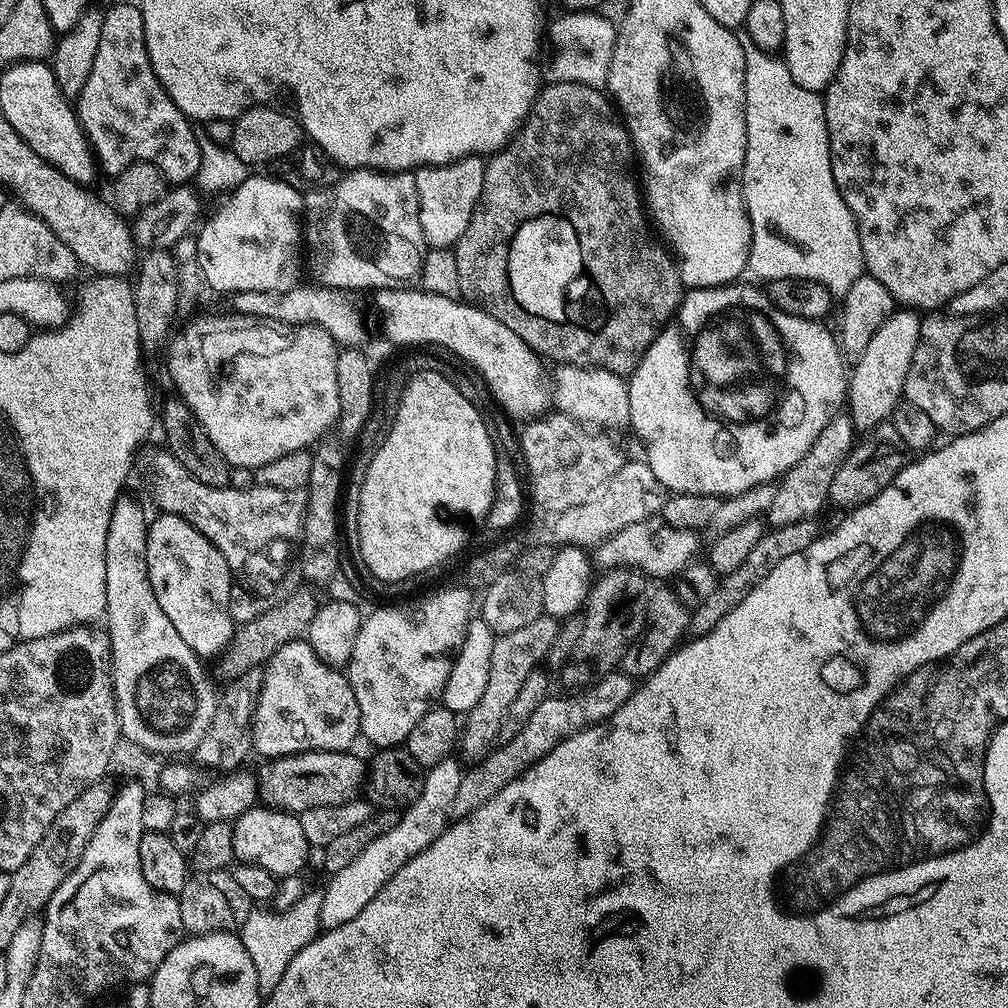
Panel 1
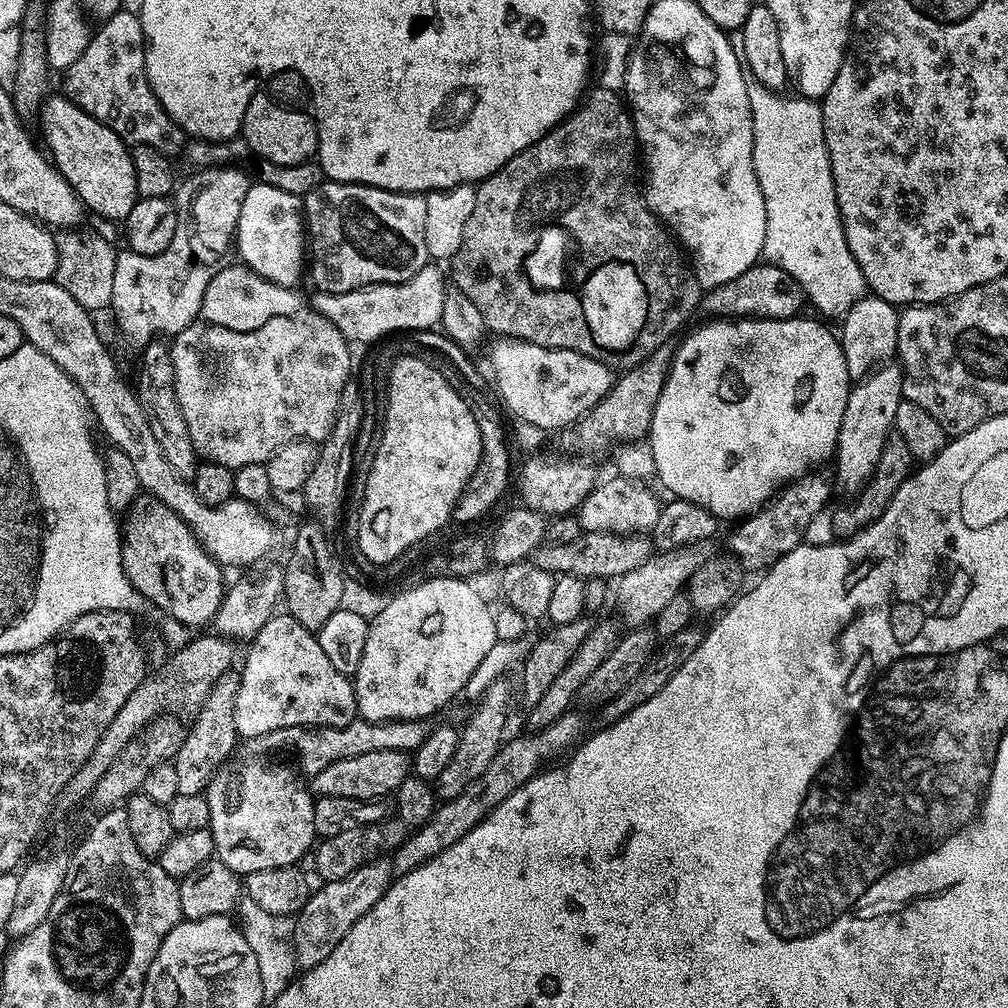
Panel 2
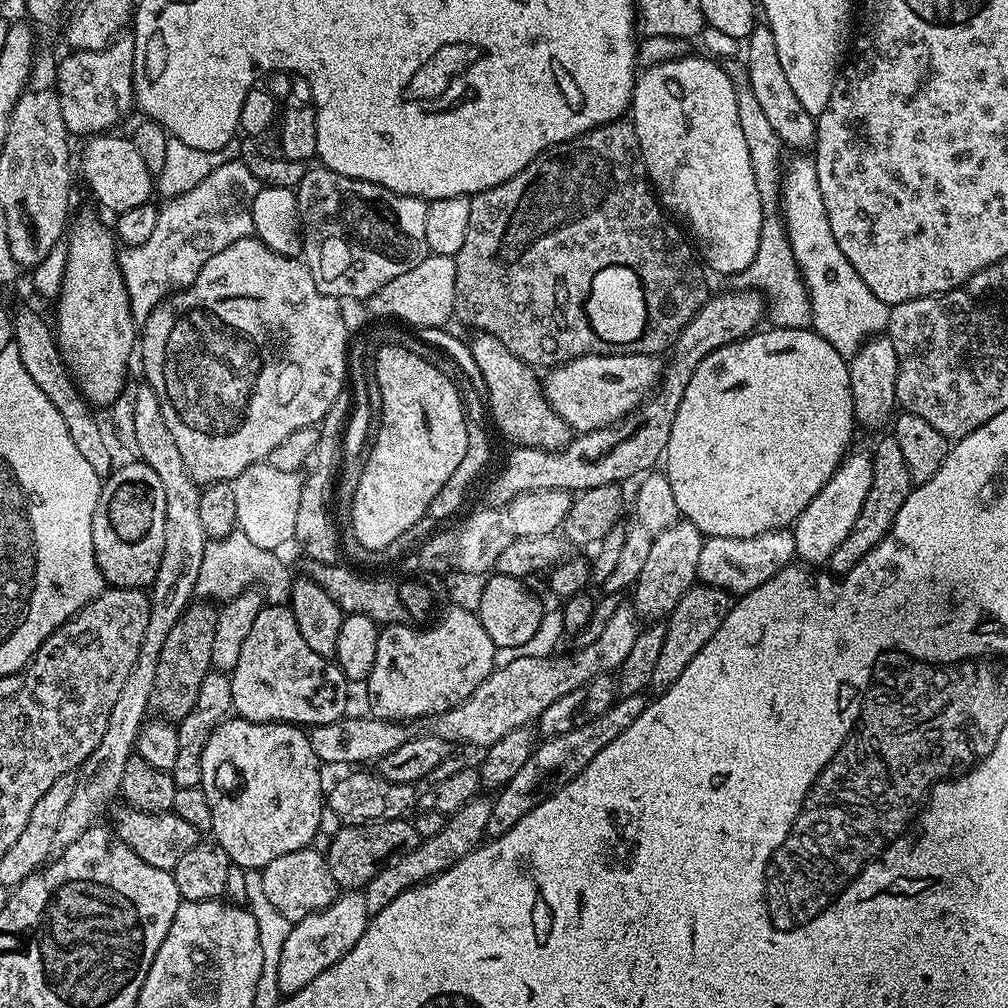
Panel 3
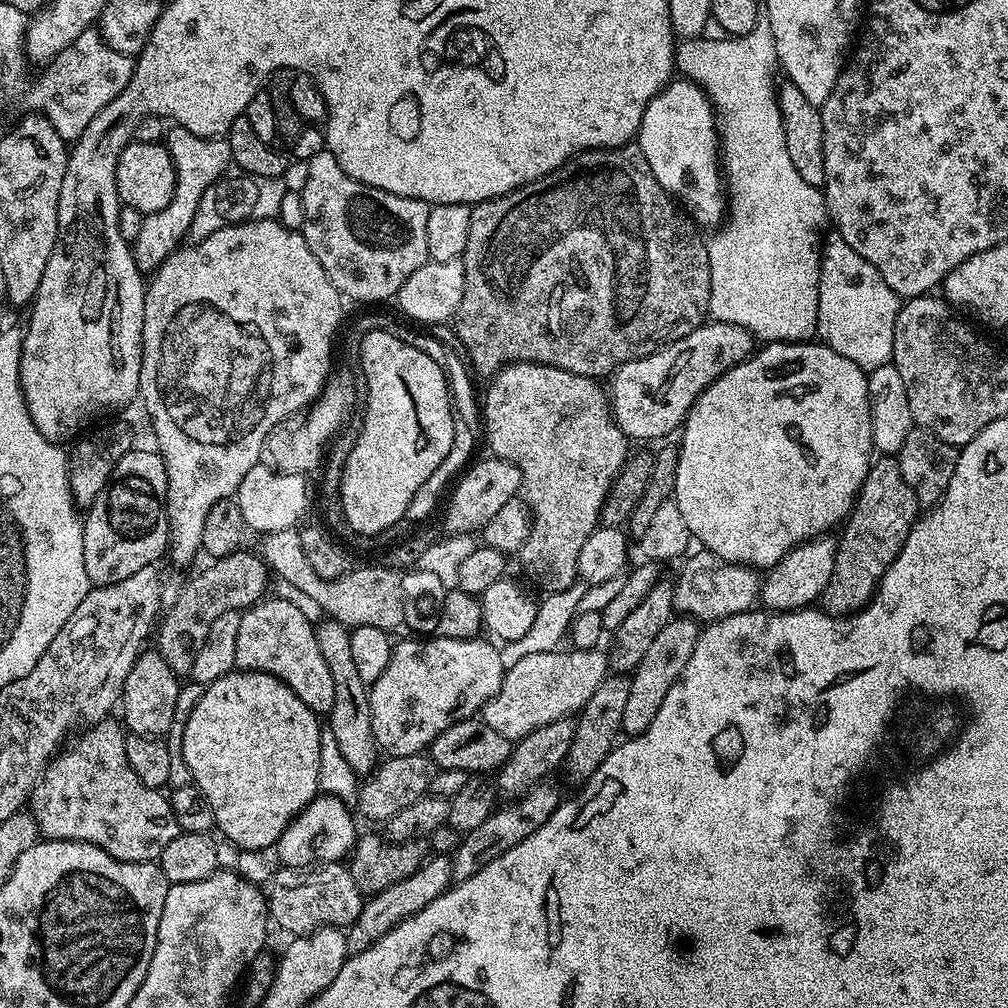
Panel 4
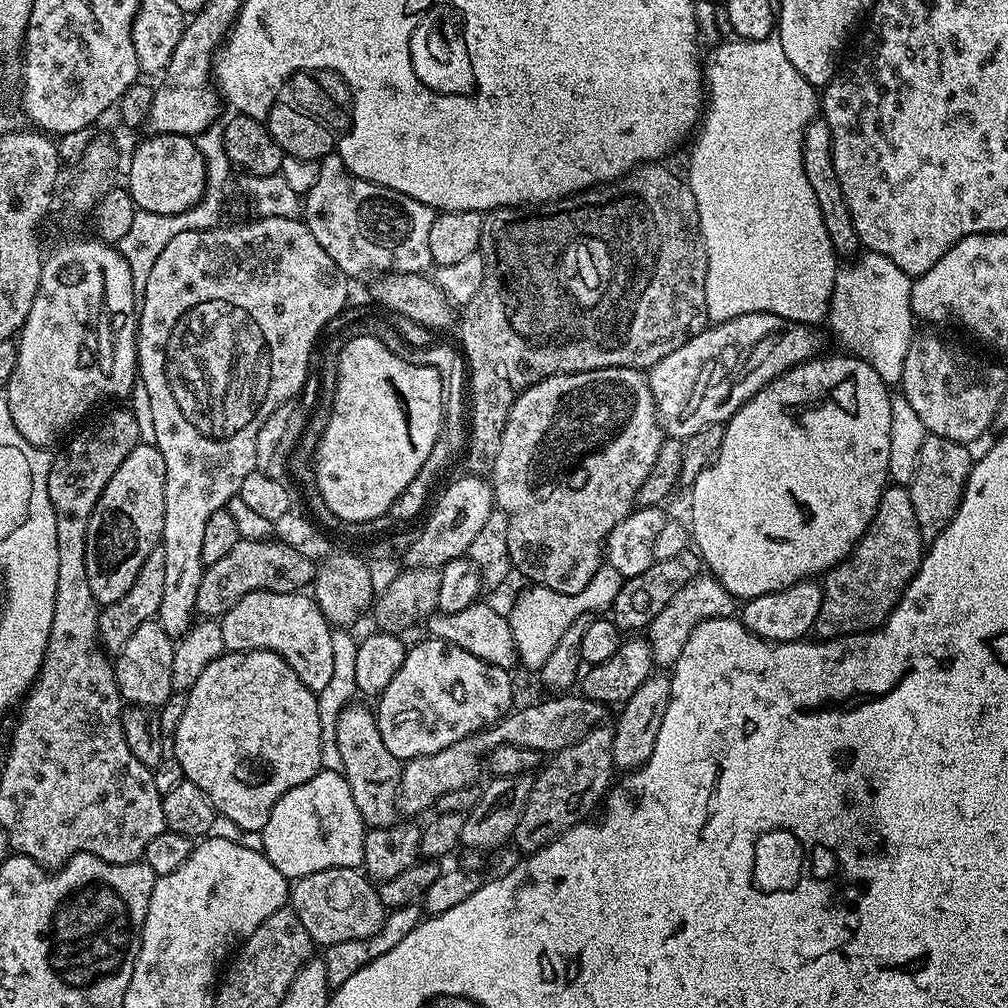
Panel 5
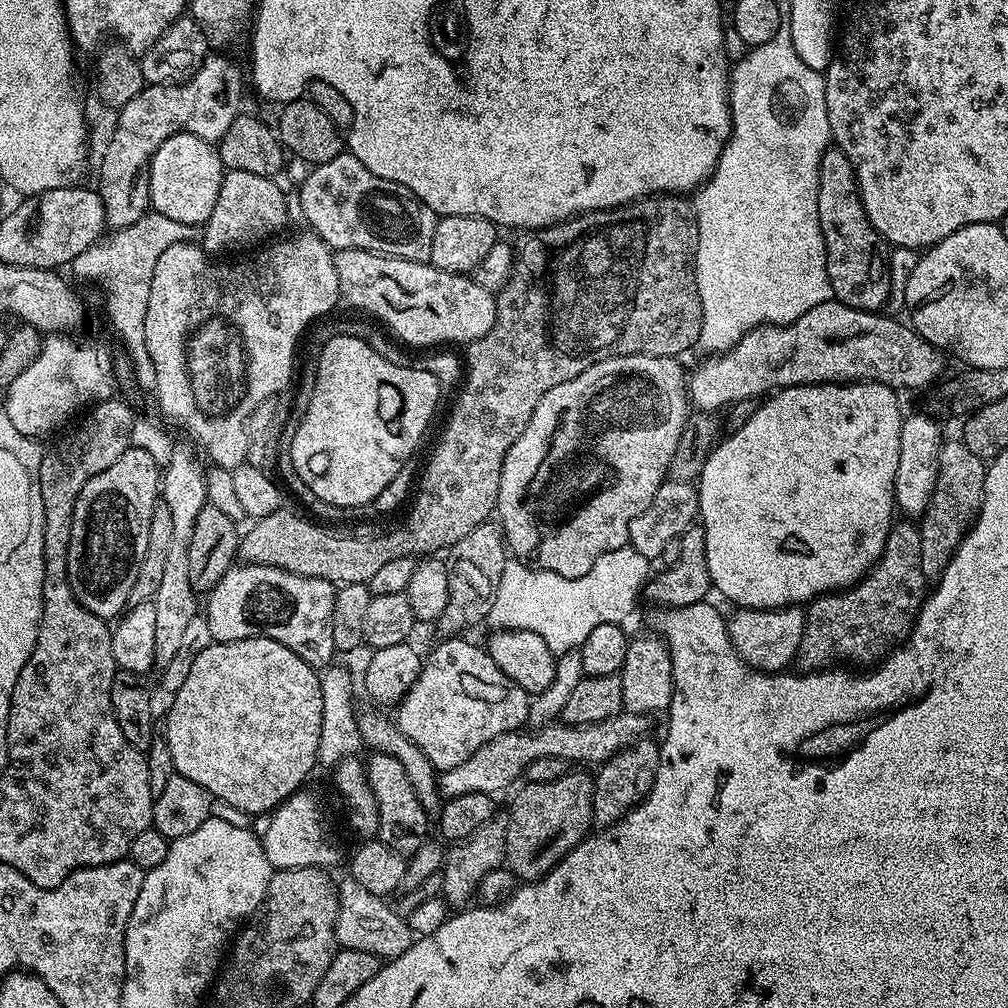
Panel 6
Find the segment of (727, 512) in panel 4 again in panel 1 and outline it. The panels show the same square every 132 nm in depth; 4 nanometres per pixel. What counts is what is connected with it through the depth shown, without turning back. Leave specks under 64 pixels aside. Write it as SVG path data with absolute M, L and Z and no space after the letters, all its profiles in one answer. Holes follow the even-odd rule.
M733 282L730 284L722 284L718 288L694 288L691 289L681 299L679 309L675 317L664 325L664 328L658 335L656 341L652 343L646 350L646 354L640 359L640 364L630 374L630 379L627 381L629 390L630 402L630 420L631 431L636 431L642 439L648 443L648 456L646 455L646 463L650 470L654 470L654 478L658 478L658 482L669 493L675 494L678 492L685 492L686 494L706 494L707 496L726 497L734 494L742 494L746 490L750 490L759 484L770 484L779 481L785 472L790 471L806 454L806 450L810 450L810 446L814 446L814 438L818 438L818 434L822 434L822 426L826 426L826 422L830 422L833 416L837 415L845 407L846 397L848 394L848 378L849 373L846 371L846 364L844 368L845 357L842 355L842 349L838 343L837 337L828 328L823 328L825 325L819 320L807 320L806 318L798 318L794 314L786 314L782 310L778 310L773 306L772 301L768 299L767 291L756 288L751 288L745 282Z

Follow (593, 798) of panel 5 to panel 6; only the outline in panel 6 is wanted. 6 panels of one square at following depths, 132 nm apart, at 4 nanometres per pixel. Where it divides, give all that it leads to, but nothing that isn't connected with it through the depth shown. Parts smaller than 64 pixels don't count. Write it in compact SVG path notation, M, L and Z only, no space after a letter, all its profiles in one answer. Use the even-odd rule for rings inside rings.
M570 770L553 783L526 782L506 814L505 863L519 881L540 880L584 839L592 826L593 777Z

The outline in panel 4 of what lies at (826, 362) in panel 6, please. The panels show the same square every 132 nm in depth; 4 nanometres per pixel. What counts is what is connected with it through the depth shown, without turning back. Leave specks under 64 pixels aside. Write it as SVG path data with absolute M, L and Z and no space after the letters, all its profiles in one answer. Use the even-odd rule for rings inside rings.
M705 322L690 334L683 336L681 340L664 345L659 352L652 352L649 356L626 362L611 373L612 385L607 385L606 388L610 397L612 416L616 419L617 426L632 442L660 439L663 441L668 438L663 436L670 435L672 431L675 433L683 425L693 402L704 393L706 386L713 384L726 370L742 363L746 357L752 355L753 351L754 337L742 326Z

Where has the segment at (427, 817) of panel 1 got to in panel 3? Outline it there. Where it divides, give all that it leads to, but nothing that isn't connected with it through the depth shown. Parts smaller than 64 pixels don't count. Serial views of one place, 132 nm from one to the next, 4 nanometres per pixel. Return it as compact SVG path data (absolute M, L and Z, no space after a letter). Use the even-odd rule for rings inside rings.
M348 890L337 895L330 906L295 921L283 943L282 954L278 963L278 986L281 993L291 994L302 990L322 970L334 966L362 938L370 919L363 891Z

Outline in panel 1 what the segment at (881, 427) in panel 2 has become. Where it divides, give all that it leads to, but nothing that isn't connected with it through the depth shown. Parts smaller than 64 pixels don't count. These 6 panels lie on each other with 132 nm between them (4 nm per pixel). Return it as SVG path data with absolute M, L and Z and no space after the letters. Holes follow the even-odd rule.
M896 310L870 338L866 350L855 357L848 378L846 412L852 418L852 427L857 433L867 434L891 417L904 394L904 379L910 370L914 350L920 341L921 317L912 310Z

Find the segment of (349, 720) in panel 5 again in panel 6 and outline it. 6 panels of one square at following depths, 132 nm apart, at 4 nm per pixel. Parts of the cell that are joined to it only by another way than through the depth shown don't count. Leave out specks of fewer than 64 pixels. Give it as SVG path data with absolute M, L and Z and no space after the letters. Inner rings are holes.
M375 751L369 756L369 760L364 764L364 773L378 806L380 823L378 838L384 844L389 844L399 856L410 857L418 850L418 846L422 846L424 841L429 839L429 813L424 810L419 798L416 797L415 789L411 786L406 771L396 758Z

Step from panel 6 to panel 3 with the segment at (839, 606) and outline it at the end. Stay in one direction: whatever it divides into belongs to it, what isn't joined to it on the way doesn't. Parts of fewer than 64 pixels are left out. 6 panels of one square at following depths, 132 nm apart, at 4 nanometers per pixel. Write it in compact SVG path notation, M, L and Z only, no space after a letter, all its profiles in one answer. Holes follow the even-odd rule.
M888 434L876 444L876 449L871 449L872 469L874 470L874 482L870 486L870 494L866 494L866 503L862 506L862 514L858 514L858 522L854 522L854 530L846 534L842 546L834 550L830 561L833 573L843 574L851 570L856 563L864 557L890 530L890 526L896 520L898 510L902 510L902 502L912 492L914 487L910 478L910 470L906 470L906 458L902 458L902 449L898 447L895 435Z

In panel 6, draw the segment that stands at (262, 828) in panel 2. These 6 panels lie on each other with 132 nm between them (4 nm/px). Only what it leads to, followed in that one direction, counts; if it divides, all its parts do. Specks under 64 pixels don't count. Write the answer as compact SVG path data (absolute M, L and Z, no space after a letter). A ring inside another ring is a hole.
M265 636L242 638L229 644L213 642L194 658L194 666L190 666L190 674L186 682L182 682L180 689L171 697L172 705L168 708L168 725L162 728L164 737L170 746L170 758L175 775L190 778L190 782L198 782L208 793L217 800L230 802L230 806L242 810L246 815L255 817L264 813L271 813L285 799L301 791L305 787L304 779L312 772L312 767L317 767L317 754L319 735L322 729L322 686L317 669L307 664L294 650L282 646L282 642L274 642Z

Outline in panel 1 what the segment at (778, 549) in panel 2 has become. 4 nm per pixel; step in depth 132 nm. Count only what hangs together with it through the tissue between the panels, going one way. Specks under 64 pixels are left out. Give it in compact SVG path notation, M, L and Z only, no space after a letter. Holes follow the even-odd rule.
M837 414L830 422L826 422L826 426L822 426L822 434L814 438L814 446L810 446L804 457L790 471L784 473L782 483L774 494L774 502L770 502L768 507L767 523L773 528L781 528L790 522L819 517L818 514L823 510L824 504L829 503L830 482L834 482L838 466L846 462L857 440L858 434L852 427L851 416Z

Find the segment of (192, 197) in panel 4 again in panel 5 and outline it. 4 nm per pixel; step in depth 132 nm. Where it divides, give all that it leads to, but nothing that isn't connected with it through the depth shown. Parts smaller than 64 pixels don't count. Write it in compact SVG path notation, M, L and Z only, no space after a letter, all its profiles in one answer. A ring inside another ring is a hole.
M213 126L195 137L195 144L204 159L205 186L201 198L196 205L182 214L154 214L137 211L130 230L120 239L118 245L122 258L126 258L126 266L130 266L130 274L134 282L134 290L143 293L146 278L150 278L150 269L154 267L154 258L162 254L162 249L170 243L170 238L190 230L206 230L217 227L221 223L220 211L224 208L224 183L234 176L230 158L226 158L226 142L223 127Z

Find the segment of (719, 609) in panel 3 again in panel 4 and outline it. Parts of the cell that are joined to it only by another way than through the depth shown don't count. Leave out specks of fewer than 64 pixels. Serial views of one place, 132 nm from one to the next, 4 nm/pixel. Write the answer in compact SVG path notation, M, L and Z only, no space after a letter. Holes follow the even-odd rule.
M680 614L654 637L654 643L646 649L642 662L630 674L630 698L626 698L626 710L622 710L622 732L625 737L631 738L642 734L654 722L654 718L666 702L666 694L674 682L686 670L686 662L690 662L690 654L694 654L694 646L698 646L698 638L702 631L701 625L693 617Z

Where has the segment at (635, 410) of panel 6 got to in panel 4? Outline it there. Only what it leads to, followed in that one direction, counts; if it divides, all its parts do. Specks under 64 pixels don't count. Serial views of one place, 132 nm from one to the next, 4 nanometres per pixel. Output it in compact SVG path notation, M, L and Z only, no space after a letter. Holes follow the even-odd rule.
M506 364L491 377L488 393L482 396L482 432L488 435L491 455L509 460L520 471L522 499L532 514L532 529L520 547L518 559L524 572L545 593L561 592L578 580L578 554L586 538L600 524L600 511L608 491L630 455L630 441L616 424L610 397L591 376L579 376L545 364Z

